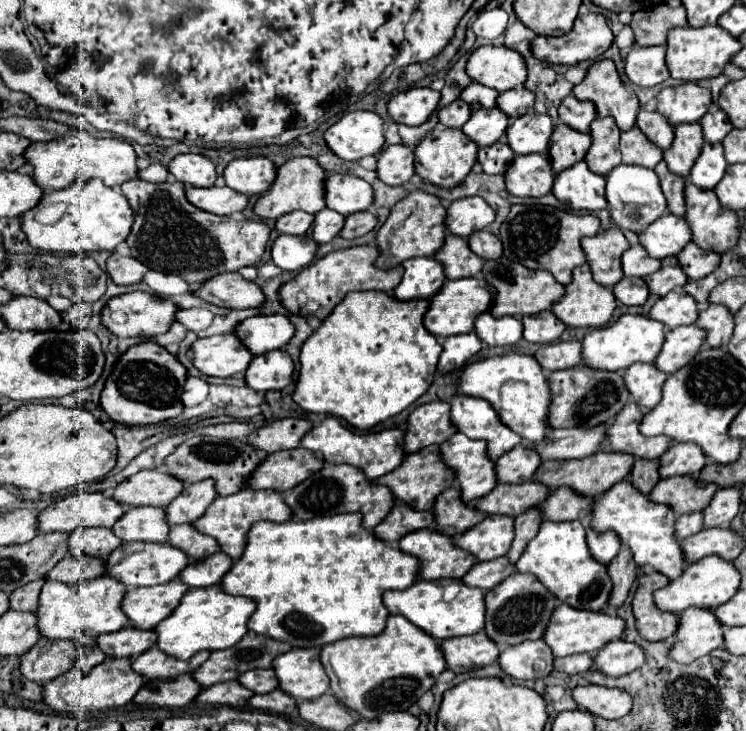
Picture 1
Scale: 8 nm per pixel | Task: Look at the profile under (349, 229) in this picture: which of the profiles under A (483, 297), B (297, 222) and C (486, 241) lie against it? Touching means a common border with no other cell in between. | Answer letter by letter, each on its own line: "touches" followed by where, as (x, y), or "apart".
A: apart
B: apart
C: apart

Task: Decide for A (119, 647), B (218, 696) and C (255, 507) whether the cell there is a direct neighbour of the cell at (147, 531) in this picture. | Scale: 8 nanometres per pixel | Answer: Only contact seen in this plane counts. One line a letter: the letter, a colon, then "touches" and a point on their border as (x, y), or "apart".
A: apart
B: apart
C: apart

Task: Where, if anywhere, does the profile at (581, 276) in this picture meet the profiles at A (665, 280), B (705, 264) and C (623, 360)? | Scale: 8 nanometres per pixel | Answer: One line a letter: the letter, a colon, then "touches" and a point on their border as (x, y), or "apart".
A: apart
B: apart
C: touches (597, 328)

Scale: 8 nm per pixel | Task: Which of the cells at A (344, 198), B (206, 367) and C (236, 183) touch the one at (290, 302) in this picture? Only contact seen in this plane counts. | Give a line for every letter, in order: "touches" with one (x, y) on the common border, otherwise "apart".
A: apart
B: apart
C: apart

